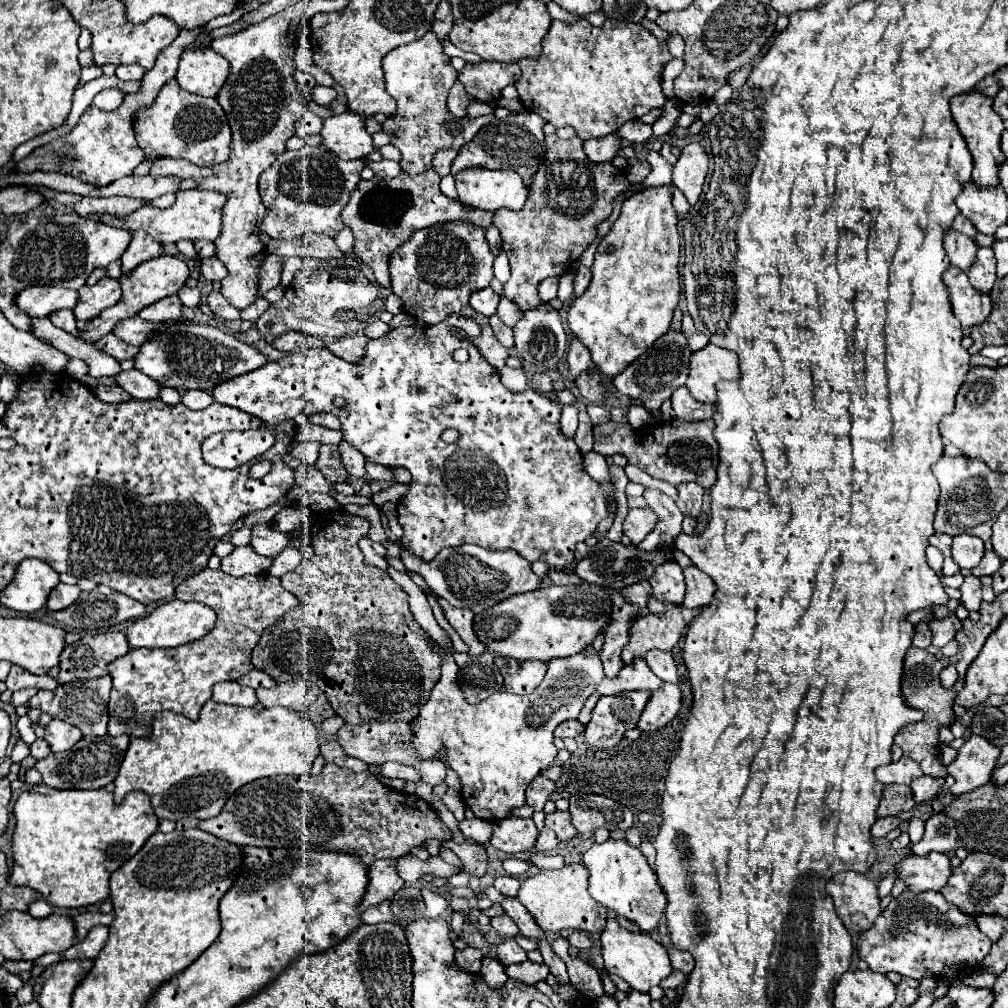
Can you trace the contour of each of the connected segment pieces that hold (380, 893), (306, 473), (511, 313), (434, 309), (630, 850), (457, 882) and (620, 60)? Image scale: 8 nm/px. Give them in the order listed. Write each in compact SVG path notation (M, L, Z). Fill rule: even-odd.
M380 859L370 865L370 875L368 875L368 891L364 895L364 901L358 905L360 911L378 905L390 897L394 897L400 887L404 887L404 879L396 871L396 859Z
M304 463L296 469L296 485L304 487L310 493L332 493L332 483L326 481L316 467Z
M502 297L502 299L500 299L500 305L498 305L496 315L498 315L498 317L500 317L508 327L514 327L514 325L520 321L522 311L518 309L518 305L516 305L516 303L512 303L510 299Z
M452 221L420 229L404 245L400 245L390 257L390 277L392 291L404 301L404 311L414 319L424 321L426 327L438 325L438 321L444 321L452 313L474 319L482 329L482 333L474 339L474 345L482 357L500 371L506 365L508 353L494 337L488 317L476 313L468 305L468 297L474 291L488 287L492 277L488 267L492 267L492 263L494 257L486 243L484 229L462 221Z
M608 839L600 845L594 843L584 853L584 865L590 871L588 891L600 905L630 921L636 921L644 931L652 931L658 925L658 919L666 907L666 895L662 893L656 875L646 863L646 857L640 853L640 849L628 845L624 839Z
M448 841L448 847L460 857L462 869L464 869L464 871L460 871L448 879L448 883L450 883L448 887L466 887L472 877L482 877L486 873L490 855L488 855L484 845L480 845L480 843L456 845L456 843Z
M606 19L602 27L594 27L588 21L578 21L574 25L552 21L550 31L542 41L542 55L536 59L520 59L522 69L520 79L514 87L520 93L520 101L528 111L538 113L554 127L574 127L580 139L604 137L616 133L626 121L646 115L654 107L662 107L666 97L660 89L660 75L666 63L672 59L668 43L656 39L648 29L630 21Z

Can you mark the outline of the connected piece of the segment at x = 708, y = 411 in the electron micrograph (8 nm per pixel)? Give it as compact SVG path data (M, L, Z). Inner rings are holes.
M678 387L672 393L672 409L676 411L676 415L684 421L708 421L714 417L716 407L714 403L702 403L696 401L686 387Z

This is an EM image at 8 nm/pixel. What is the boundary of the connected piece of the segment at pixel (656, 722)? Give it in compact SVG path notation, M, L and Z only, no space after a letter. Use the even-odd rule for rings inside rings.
M664 685L660 691L652 693L638 721L638 729L642 729L644 733L652 733L660 727L666 727L680 713L682 693L678 693L678 685Z

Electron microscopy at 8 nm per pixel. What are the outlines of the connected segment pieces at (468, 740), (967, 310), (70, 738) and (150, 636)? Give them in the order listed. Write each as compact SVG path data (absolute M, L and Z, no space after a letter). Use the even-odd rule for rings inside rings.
M388 567L386 573L406 593L410 609L420 627L446 647L442 657L442 677L434 685L430 699L422 705L418 719L412 727L412 745L420 759L438 759L440 751L446 751L446 763L458 773L462 781L462 797L466 805L480 819L504 819L514 807L524 805L524 791L530 781L552 765L558 755L554 747L554 727L566 719L576 719L588 697L596 691L596 685L604 679L600 651L588 647L580 655L552 659L548 663L542 685L530 695L512 695L496 691L478 705L464 701L460 685L456 685L458 667L452 659L452 643L448 633L434 619L432 607L424 591L402 571Z
M948 267L948 271L944 273L944 283L950 289L950 303L952 303L952 311L954 315L960 319L962 329L968 331L974 325L980 325L986 321L986 317L990 315L992 309L992 301L988 295L976 291L970 281L968 275L960 269Z
M52 719L46 725L44 739L50 743L54 753L62 753L62 751L70 749L72 745L76 745L82 739L82 733L80 733L80 729L76 729L70 723L64 723L60 719Z
M172 599L160 607L156 607L148 617L136 619L126 629L126 637L130 647L178 647L196 639L202 639L216 625L216 613L204 603L184 603L180 599Z

